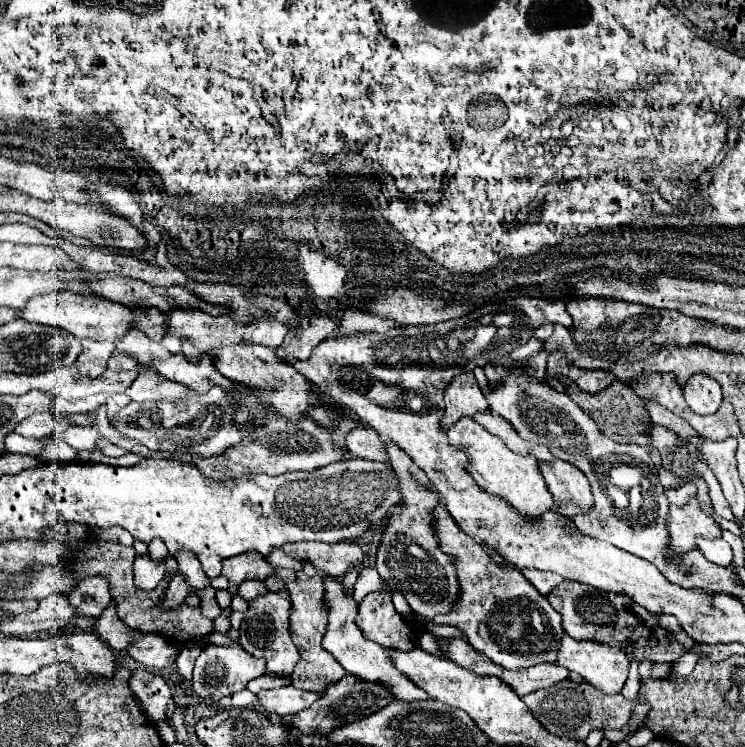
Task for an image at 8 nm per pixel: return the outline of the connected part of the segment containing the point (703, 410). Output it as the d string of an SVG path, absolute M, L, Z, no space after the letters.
M691 377L683 389L687 407L697 415L711 415L721 407L719 383L711 377Z

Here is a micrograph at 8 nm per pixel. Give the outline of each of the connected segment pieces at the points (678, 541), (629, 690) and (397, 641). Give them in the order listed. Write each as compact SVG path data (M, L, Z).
M693 497L685 507L671 505L667 529L671 537L671 549L675 549L675 553L681 553L681 549L697 549L697 535L707 539L721 537L721 527L713 521L713 517L699 511L697 497Z
M627 648L627 657L630 661L629 675L621 691L623 696L628 700L633 700L640 689L640 675L638 672L638 662L633 659L631 649Z
M375 591L363 597L357 625L363 635L385 649L411 651L417 647L417 635L409 623L395 611L391 591Z

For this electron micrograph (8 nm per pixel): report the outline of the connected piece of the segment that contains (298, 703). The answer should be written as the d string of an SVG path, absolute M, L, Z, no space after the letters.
M293 685L281 687L281 689L271 689L271 691L261 691L259 703L263 709L271 715L297 715L299 711L307 709L313 701L323 697L323 693L311 693L311 691L299 691Z

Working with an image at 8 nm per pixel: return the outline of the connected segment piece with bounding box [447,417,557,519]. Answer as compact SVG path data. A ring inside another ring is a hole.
M463 417L463 421L459 421L455 427L451 427L447 431L447 437L453 447L457 447L457 449L461 447L465 451L467 461L469 461L467 471L473 475L473 479L477 481L477 485L483 491L505 499L515 511L519 511L527 519L537 519L547 511L557 511L557 503L553 501L553 497L545 485L545 479L539 471L537 459L533 455L513 453L505 445L505 441L491 435L483 425L479 425L471 417Z

